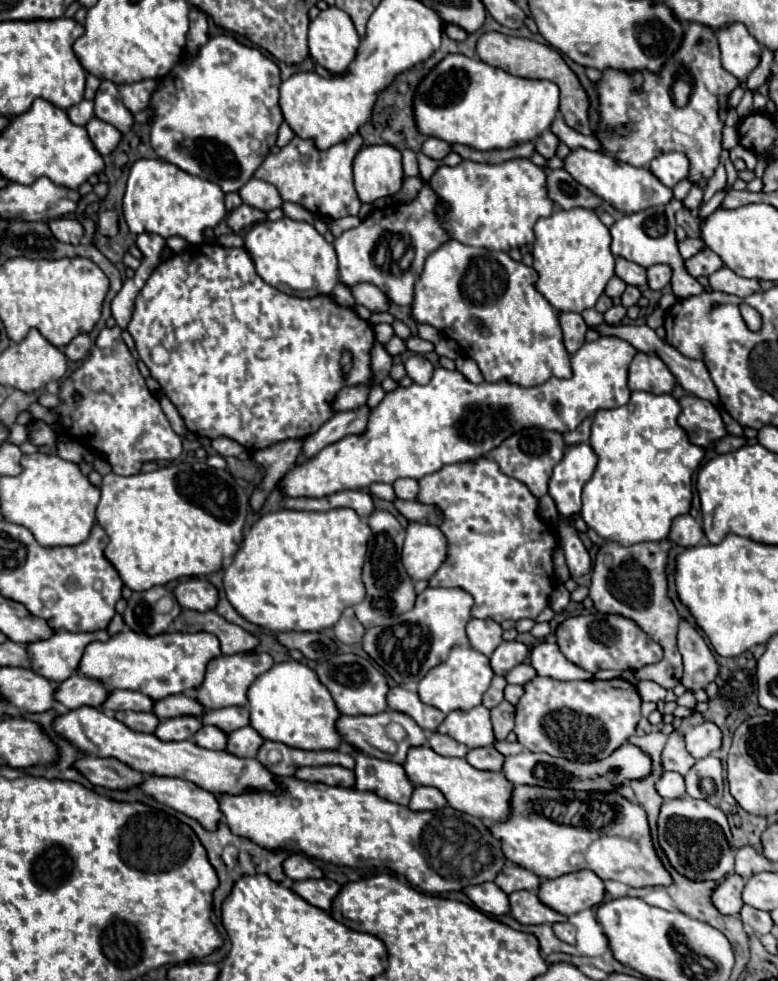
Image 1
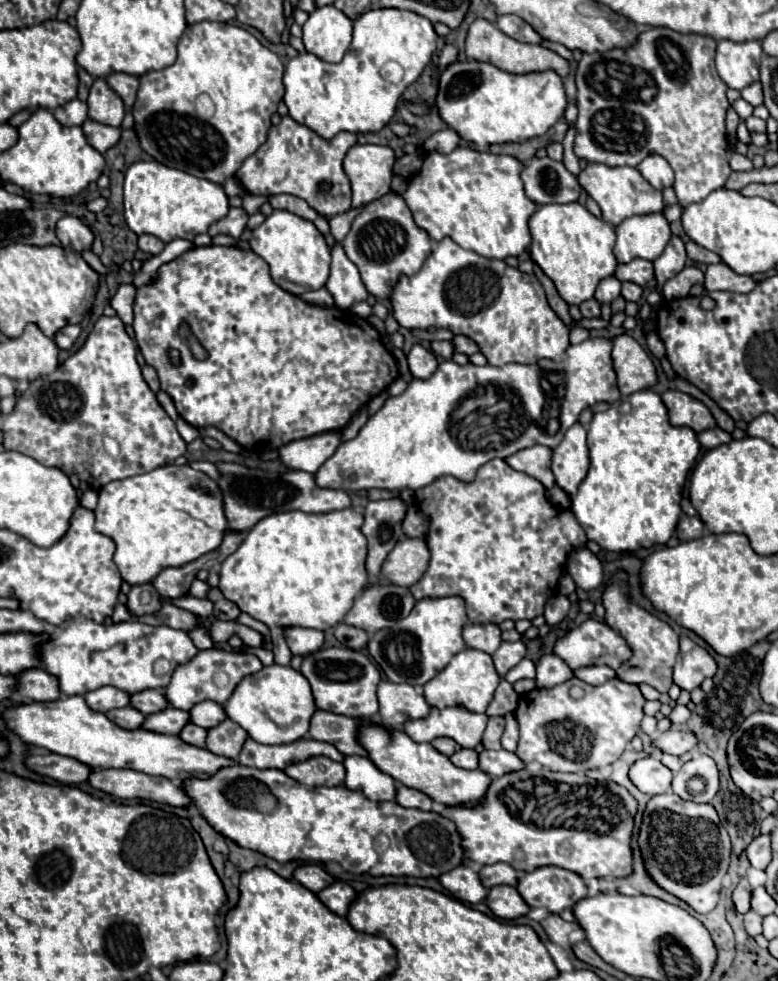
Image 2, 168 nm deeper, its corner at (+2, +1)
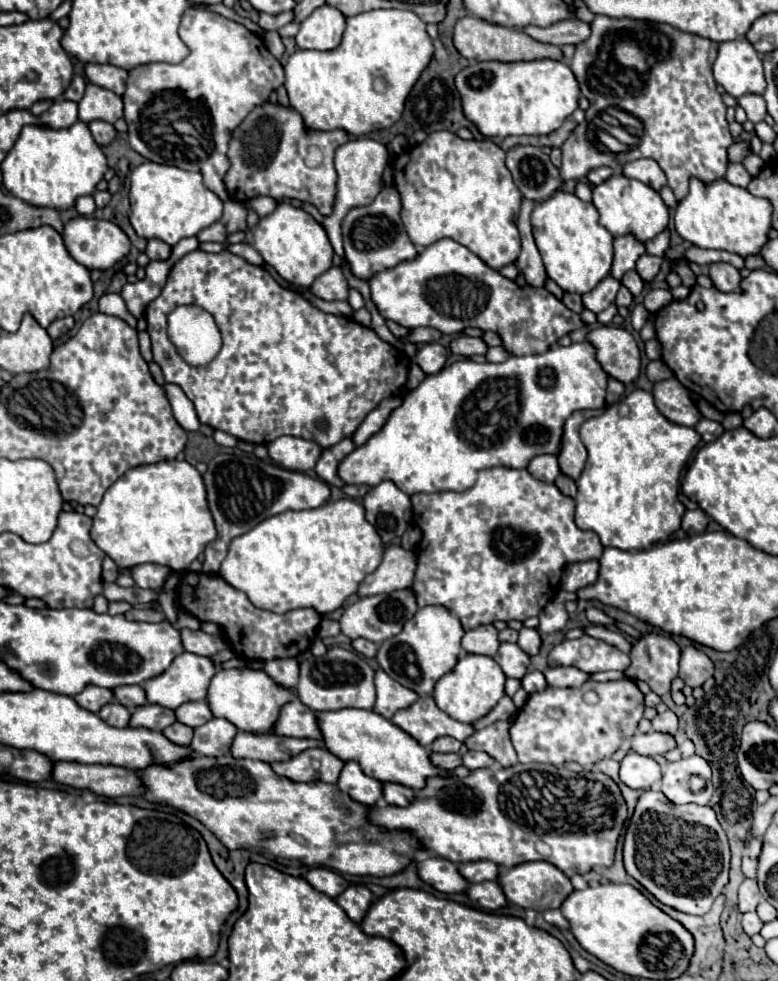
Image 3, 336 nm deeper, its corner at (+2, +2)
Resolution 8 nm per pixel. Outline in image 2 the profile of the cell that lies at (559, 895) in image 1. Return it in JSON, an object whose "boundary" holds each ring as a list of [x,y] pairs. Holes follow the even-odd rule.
{"boundary":[[[543,866],[523,874],[517,890],[531,908],[541,906],[553,914],[561,914],[565,908],[571,908],[571,904],[587,898],[583,878],[557,866]]]}

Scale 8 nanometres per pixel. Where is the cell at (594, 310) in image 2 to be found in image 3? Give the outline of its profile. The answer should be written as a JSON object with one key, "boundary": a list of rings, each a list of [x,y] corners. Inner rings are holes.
{"boundary":[[[563,293],[563,305],[575,313],[581,313],[583,311],[583,303],[581,303],[581,297],[577,293]]]}

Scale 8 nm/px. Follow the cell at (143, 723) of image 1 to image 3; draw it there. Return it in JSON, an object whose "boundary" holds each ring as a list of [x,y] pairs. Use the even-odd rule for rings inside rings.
{"boundary":[[[113,701],[113,703],[107,703],[107,705],[101,707],[99,717],[101,717],[105,723],[109,723],[111,727],[127,727],[131,713],[129,713],[123,705],[119,705],[119,703]]]}

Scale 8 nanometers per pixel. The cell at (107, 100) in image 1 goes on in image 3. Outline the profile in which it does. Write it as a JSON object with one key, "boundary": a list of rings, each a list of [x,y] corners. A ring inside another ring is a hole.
{"boundary":[[[89,83],[83,99],[79,101],[79,119],[83,123],[91,123],[95,119],[115,123],[119,117],[123,117],[121,97],[109,89]]]}

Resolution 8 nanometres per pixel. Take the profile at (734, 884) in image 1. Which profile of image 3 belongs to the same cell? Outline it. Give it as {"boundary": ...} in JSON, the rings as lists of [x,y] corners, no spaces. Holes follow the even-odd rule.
{"boundary":[[[745,879],[739,887],[739,911],[755,911],[757,905],[761,901],[761,893],[757,889],[757,881],[755,879]]]}

